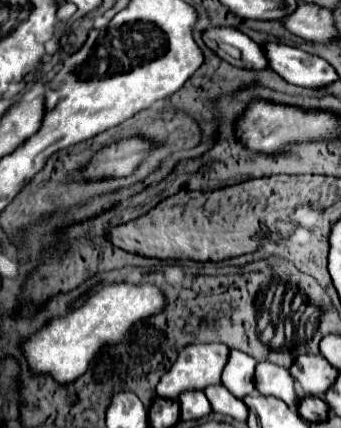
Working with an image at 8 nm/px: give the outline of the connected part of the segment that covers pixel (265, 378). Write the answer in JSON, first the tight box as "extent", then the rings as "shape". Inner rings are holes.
{"extent":[255,362,297,408],"shape":[[[259,362],[255,366],[255,388],[263,396],[281,398],[289,408],[297,408],[295,380],[289,376],[289,370],[275,366],[271,362]]]}

